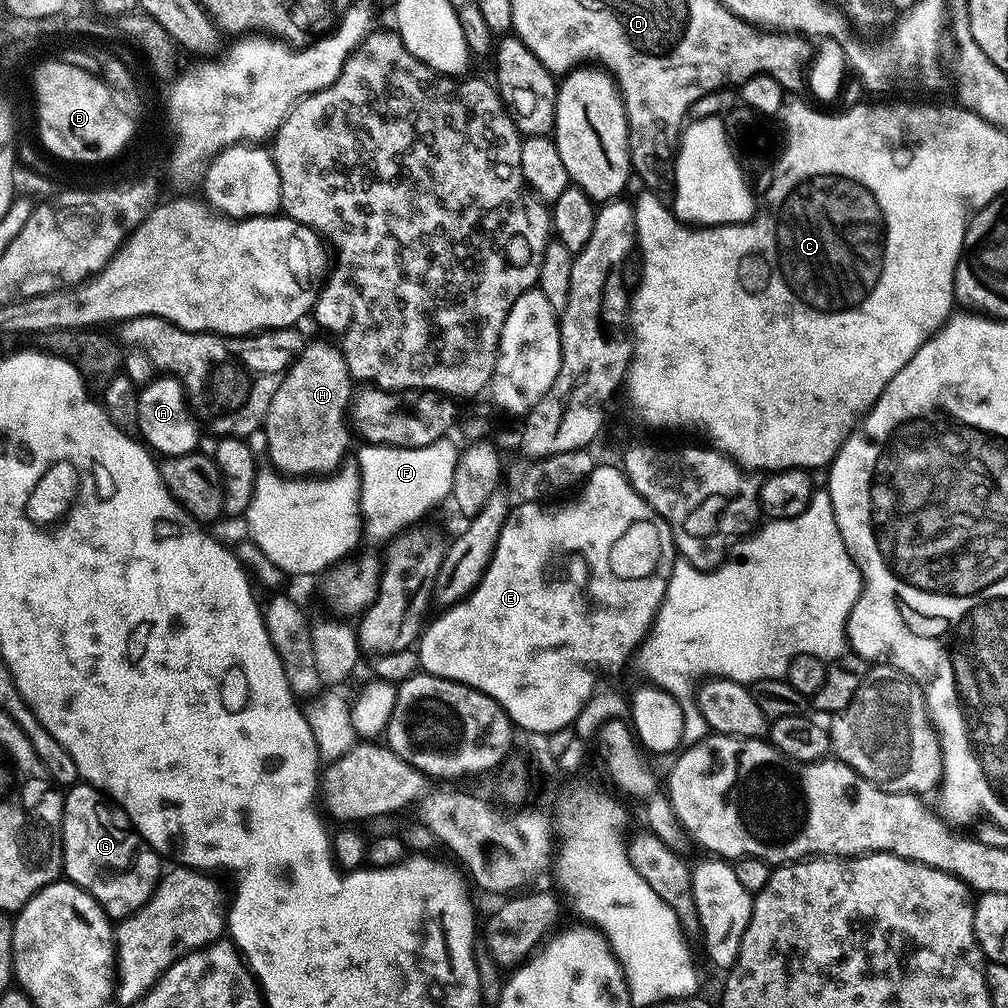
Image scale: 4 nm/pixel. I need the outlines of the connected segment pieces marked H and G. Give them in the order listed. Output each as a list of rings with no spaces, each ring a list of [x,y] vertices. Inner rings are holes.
[[[305,343],[304,349],[285,372],[278,390],[274,390],[270,410],[266,410],[262,437],[268,443],[268,460],[273,464],[269,465],[288,478],[323,478],[337,471],[345,463],[348,443],[354,440],[350,431],[350,405],[353,399],[354,381],[339,347],[335,343]]]
[[[77,782],[63,793],[64,797],[64,823],[60,826],[60,836],[64,839],[64,867],[63,875],[77,884],[84,892],[97,900],[102,910],[113,921],[125,920],[134,914],[152,896],[156,885],[160,883],[162,875],[162,857],[155,852],[140,833],[128,821],[128,815],[117,808],[103,792],[93,788],[91,784]]]

